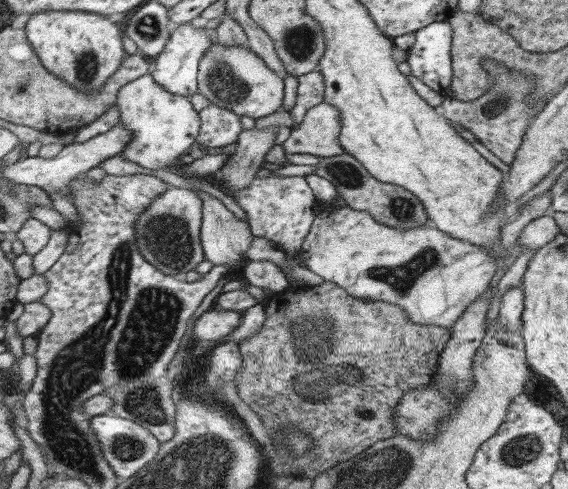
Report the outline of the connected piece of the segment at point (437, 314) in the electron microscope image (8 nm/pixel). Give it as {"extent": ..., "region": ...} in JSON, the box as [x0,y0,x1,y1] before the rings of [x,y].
{"extent":[300,207,495,327],"region":[[[342,207],[332,213],[324,213],[312,224],[311,233],[300,249],[303,265],[334,282],[357,298],[372,302],[390,302],[404,308],[417,324],[434,324],[454,327],[460,316],[470,309],[472,302],[488,286],[495,271],[495,257],[482,246],[455,239],[432,223],[402,229],[384,225],[367,211]]]}

